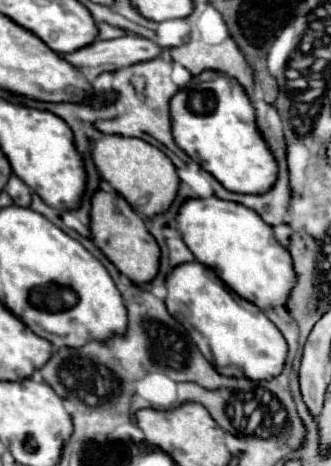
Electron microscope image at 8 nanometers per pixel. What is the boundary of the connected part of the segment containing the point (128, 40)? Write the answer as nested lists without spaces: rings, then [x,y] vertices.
[[[125,35],[111,41],[93,41],[73,53],[63,55],[67,63],[75,69],[119,69],[135,65],[139,61],[149,61],[165,53],[165,47],[159,47],[155,41],[141,35]]]

